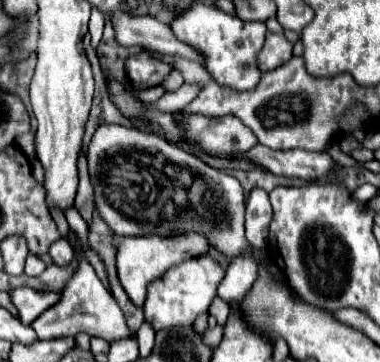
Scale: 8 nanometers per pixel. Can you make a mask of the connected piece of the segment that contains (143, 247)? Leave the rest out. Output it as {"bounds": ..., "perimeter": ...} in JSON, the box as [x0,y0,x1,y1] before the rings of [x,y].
{"bounds":[117,232,211,306],"perimeter":[[[185,232],[183,236],[139,236],[139,238],[121,238],[117,244],[117,274],[121,286],[129,294],[129,298],[141,306],[145,302],[145,288],[149,280],[163,276],[173,264],[181,264],[193,256],[207,254],[211,248],[207,236],[199,232]]]}

